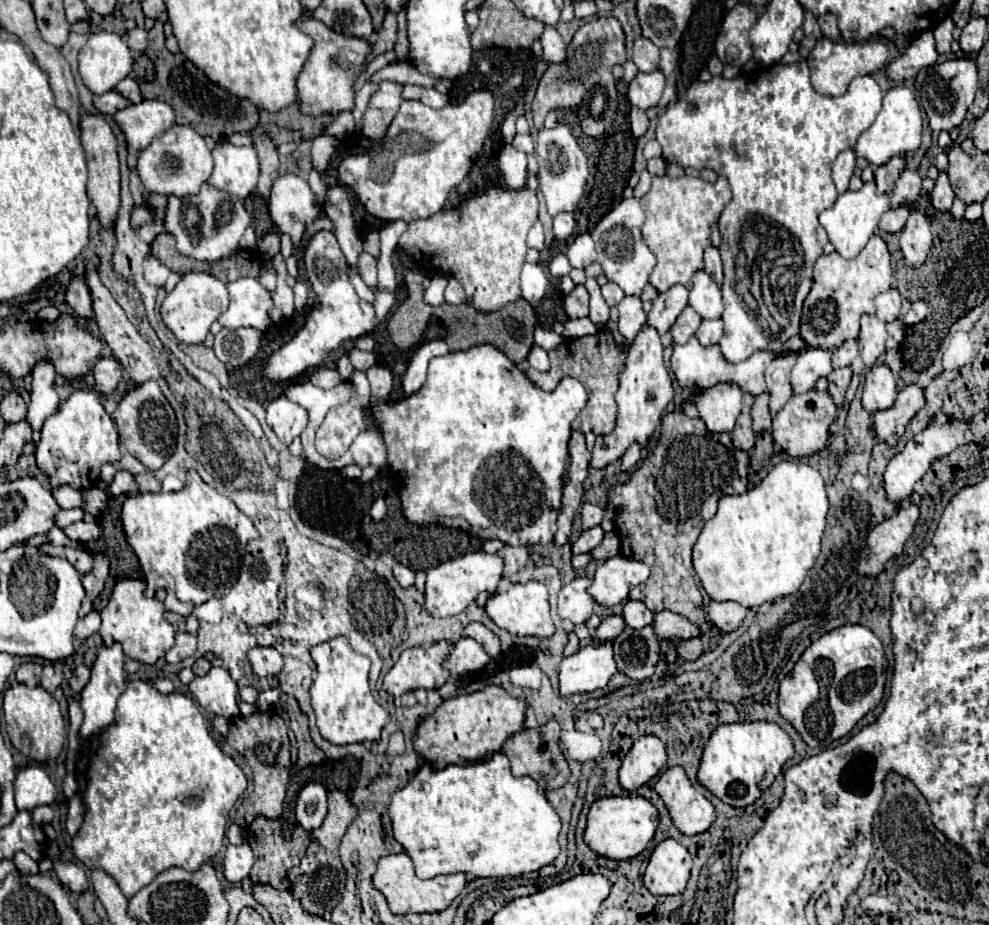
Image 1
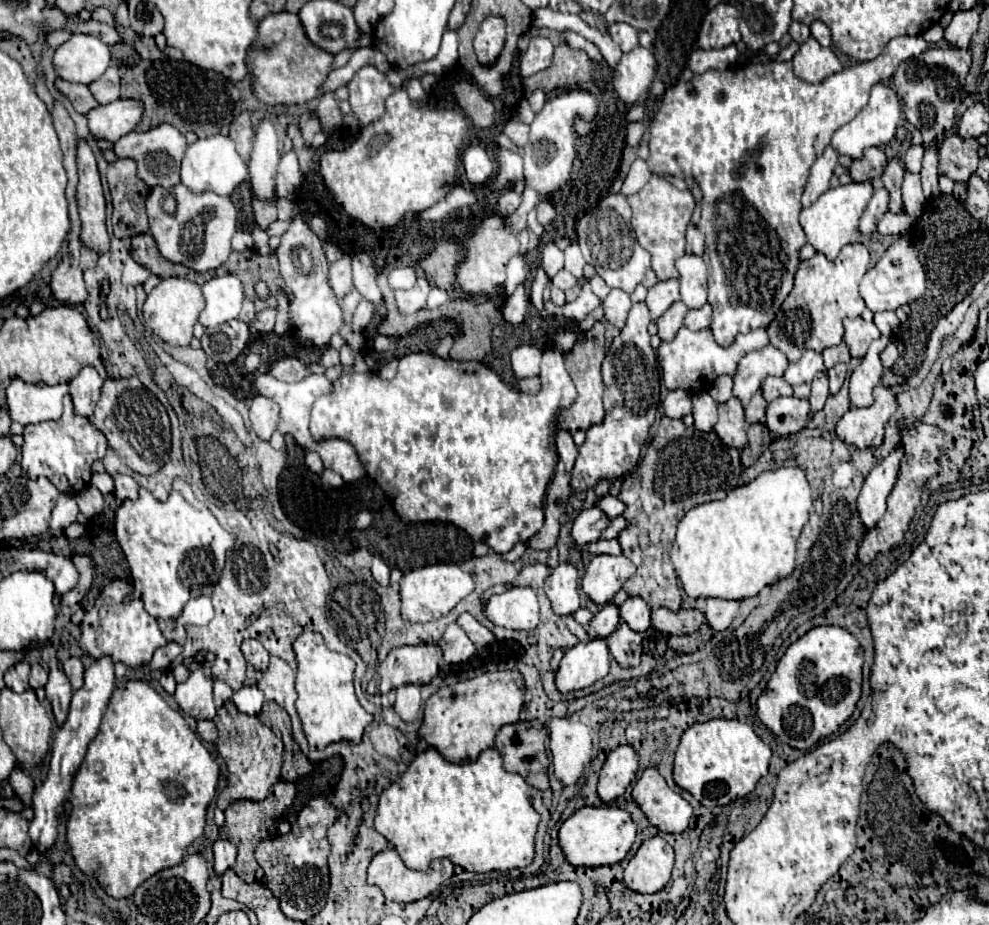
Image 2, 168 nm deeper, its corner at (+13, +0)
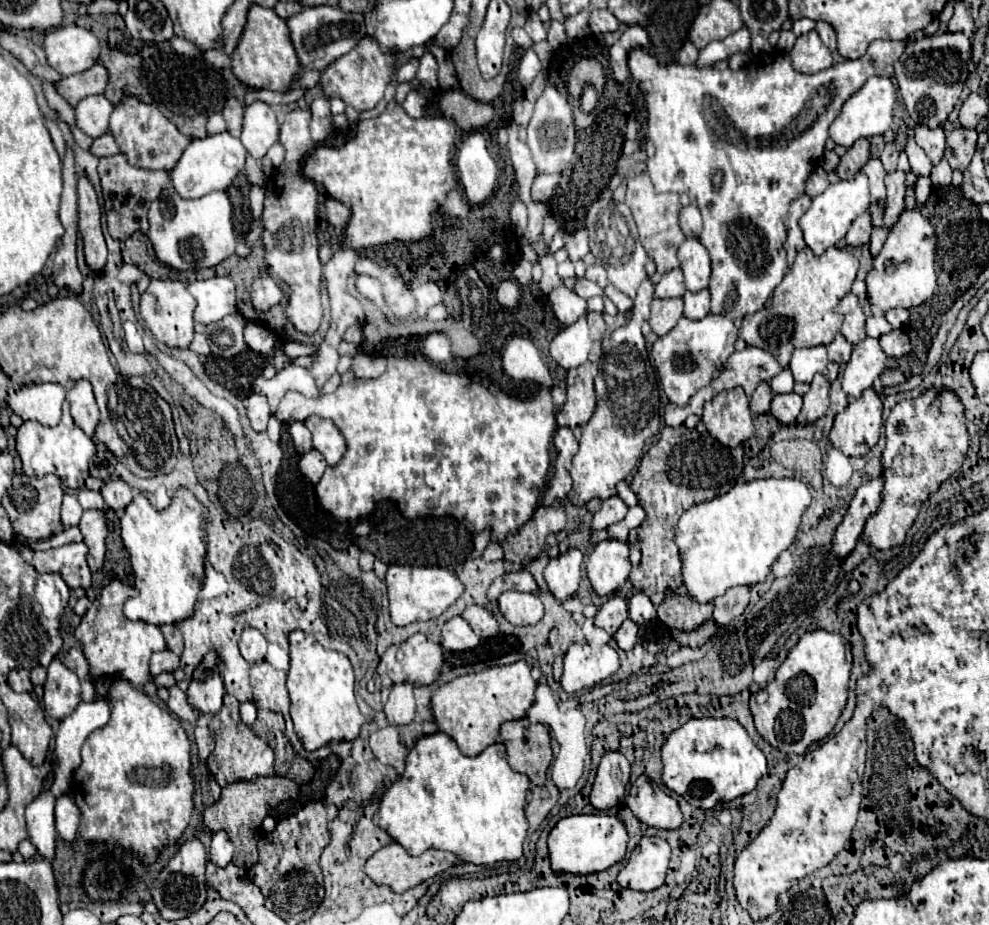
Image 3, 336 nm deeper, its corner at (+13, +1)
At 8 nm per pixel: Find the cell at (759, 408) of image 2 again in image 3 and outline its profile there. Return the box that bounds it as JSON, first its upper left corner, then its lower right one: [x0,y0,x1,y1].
[750,382,774,414]

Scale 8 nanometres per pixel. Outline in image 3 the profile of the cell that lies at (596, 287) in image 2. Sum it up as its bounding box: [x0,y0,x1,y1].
[586,264,608,288]

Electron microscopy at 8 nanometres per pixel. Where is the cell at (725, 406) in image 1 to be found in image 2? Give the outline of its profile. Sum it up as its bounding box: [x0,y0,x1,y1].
[692,393,718,431]

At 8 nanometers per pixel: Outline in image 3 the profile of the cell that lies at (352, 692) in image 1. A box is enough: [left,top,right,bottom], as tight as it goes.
[286,632,366,750]

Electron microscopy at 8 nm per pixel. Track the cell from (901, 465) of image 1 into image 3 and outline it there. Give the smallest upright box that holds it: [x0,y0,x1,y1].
[832,476,884,558]

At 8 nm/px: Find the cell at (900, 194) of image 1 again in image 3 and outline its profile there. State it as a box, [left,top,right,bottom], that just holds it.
[846,210,872,246]

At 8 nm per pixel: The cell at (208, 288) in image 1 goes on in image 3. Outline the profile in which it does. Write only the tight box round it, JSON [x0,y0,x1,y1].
[140,280,194,348]

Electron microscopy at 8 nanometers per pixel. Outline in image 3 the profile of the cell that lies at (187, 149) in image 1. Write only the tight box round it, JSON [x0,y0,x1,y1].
[90,134,118,158]

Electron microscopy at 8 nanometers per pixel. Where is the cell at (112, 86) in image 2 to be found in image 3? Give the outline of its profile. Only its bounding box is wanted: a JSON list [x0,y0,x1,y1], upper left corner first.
[56,64,110,104]

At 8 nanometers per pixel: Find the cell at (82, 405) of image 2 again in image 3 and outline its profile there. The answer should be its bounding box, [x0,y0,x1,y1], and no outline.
[66,380,98,434]

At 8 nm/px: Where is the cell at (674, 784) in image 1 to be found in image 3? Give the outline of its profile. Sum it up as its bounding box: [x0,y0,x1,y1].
[626,774,684,830]

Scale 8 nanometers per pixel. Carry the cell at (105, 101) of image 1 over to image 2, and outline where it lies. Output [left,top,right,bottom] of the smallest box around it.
[54,77,98,115]

